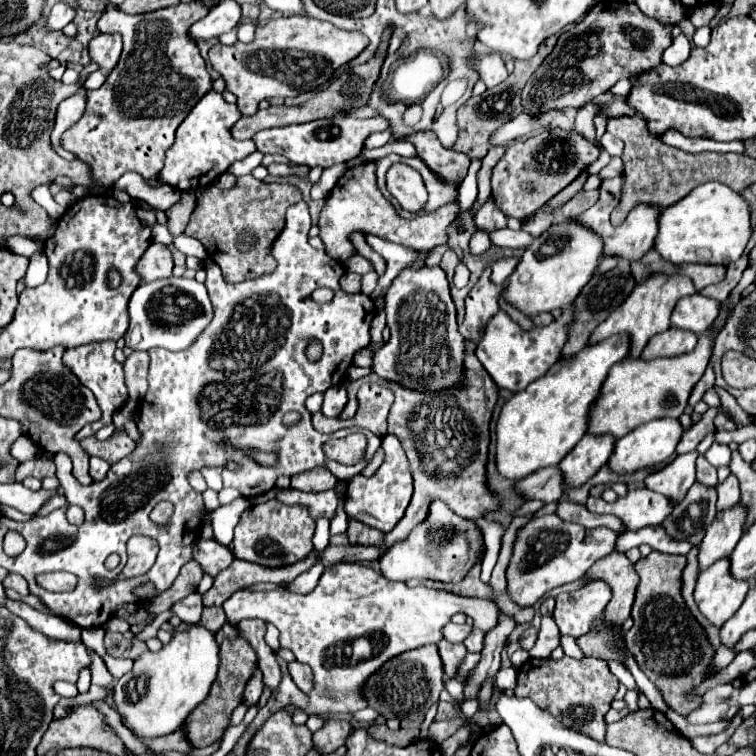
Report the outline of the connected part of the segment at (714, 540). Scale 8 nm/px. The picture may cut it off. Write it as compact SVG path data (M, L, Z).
M735 504L729 510L717 512L713 524L707 528L707 534L701 542L699 550L699 570L707 568L719 558L725 558L733 552L737 546L741 534L743 534L743 524L747 518L747 508L741 504Z

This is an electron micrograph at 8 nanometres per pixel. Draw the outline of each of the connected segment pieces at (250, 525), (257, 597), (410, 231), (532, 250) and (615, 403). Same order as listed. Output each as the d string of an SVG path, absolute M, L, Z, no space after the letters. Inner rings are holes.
M269 500L249 506L235 528L235 558L255 562L267 568L281 568L307 558L313 550L315 522L301 504L283 504Z
M337 562L333 566L327 566L325 572L319 578L319 584L313 592L309 594L297 594L289 592L283 588L277 590L267 590L267 592L251 592L251 590L239 590L231 598L225 600L223 604L227 620L245 620L245 618L261 618L265 622L271 622L277 626L281 634L281 648L293 650L295 658L313 670L313 690L307 694L309 704L305 708L307 714L317 714L317 716L333 716L333 714L353 714L361 708L367 706L367 700L363 696L365 682L373 672L377 672L387 660L425 646L425 644L437 644L441 636L441 628L451 620L455 612L463 612L471 616L474 620L474 627L481 627L487 632L487 628L495 626L497 620L497 606L491 600L481 600L481 598L469 598L469 596L459 596L453 592L445 590L433 590L427 586L417 586L417 588L407 588L405 582L387 582L379 572L373 568L361 564L361 562ZM365 636L371 646L373 654L367 660L359 660L351 664L351 644L355 638Z
M365 162L355 168L347 168L345 174L337 180L335 188L331 190L329 198L325 200L325 206L319 216L318 228L319 237L325 245L325 250L331 258L344 262L353 255L354 246L349 240L351 232L361 232L361 234L373 234L379 238L385 238L389 242L397 242L409 248L417 250L431 250L435 246L447 244L447 226L453 224L459 218L459 204L449 202L433 212L419 214L411 220L403 220L397 216L395 208L391 202L377 190L375 184L375 164Z
M557 220L525 250L515 272L507 280L503 296L527 316L565 308L567 304L573 304L583 286L597 272L601 258L603 240L597 232L577 220Z
M699 336L699 342L693 352L673 356L673 358L625 358L611 368L605 384L603 396L599 396L599 404L595 404L595 412L591 414L591 434L613 434L621 438L629 434L639 424L645 424L655 418L671 416L679 418L685 410L685 400L689 398L693 386L701 380L711 354L709 336Z

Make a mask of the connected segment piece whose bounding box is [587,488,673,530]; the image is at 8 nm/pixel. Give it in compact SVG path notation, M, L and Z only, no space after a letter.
M635 488L615 502L589 498L587 508L597 514L615 514L623 520L623 524L627 524L627 530L639 530L645 526L657 526L663 518L667 518L673 510L673 502L647 488Z

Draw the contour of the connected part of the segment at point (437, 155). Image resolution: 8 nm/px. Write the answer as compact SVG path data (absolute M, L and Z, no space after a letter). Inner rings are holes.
M429 130L413 132L411 136L399 138L399 140L411 142L417 150L417 158L421 158L427 164L427 168L439 176L439 180L453 182L455 186L463 182L471 160L461 152L443 148L435 132L429 132Z

